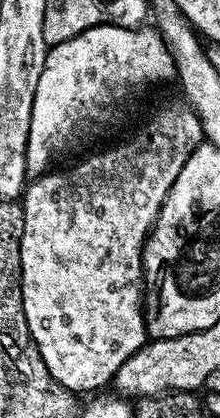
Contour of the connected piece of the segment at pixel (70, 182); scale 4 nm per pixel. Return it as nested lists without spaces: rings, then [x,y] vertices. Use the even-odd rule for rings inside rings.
[[[189,105],[166,106],[163,110],[158,110],[131,138],[126,138],[123,142],[118,142],[115,146],[110,146],[107,150],[98,150],[95,154],[90,154],[87,158],[79,160],[75,166],[70,166],[67,170],[51,169],[39,178],[33,179],[25,187],[20,199],[22,215],[24,216],[24,232],[20,240],[20,264],[22,265],[22,311],[28,320],[28,332],[32,340],[38,345],[40,356],[48,368],[48,372],[56,381],[70,390],[76,396],[83,396],[89,390],[98,390],[101,386],[109,387],[114,381],[116,372],[128,356],[137,352],[140,345],[138,330],[140,334],[140,303],[144,298],[144,283],[142,281],[142,249],[146,246],[146,237],[154,228],[154,222],[158,219],[160,208],[172,188],[176,184],[176,176],[180,176],[180,168],[192,156],[192,152],[201,142],[202,125],[196,116],[196,112],[190,109]]]

